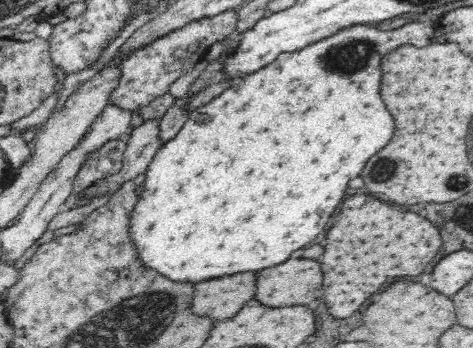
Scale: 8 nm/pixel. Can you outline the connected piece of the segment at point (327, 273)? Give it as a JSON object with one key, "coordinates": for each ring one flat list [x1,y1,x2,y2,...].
{"coordinates":[[352,195,342,203,342,213,336,219,336,225,328,231,328,245,322,257,324,271,324,297,328,303,328,313,336,319,346,319,358,311,358,307,392,277,420,275,424,267,436,257,442,247,442,237,438,227,428,219,418,217,416,213,396,211,394,207,372,199,368,195]]}

